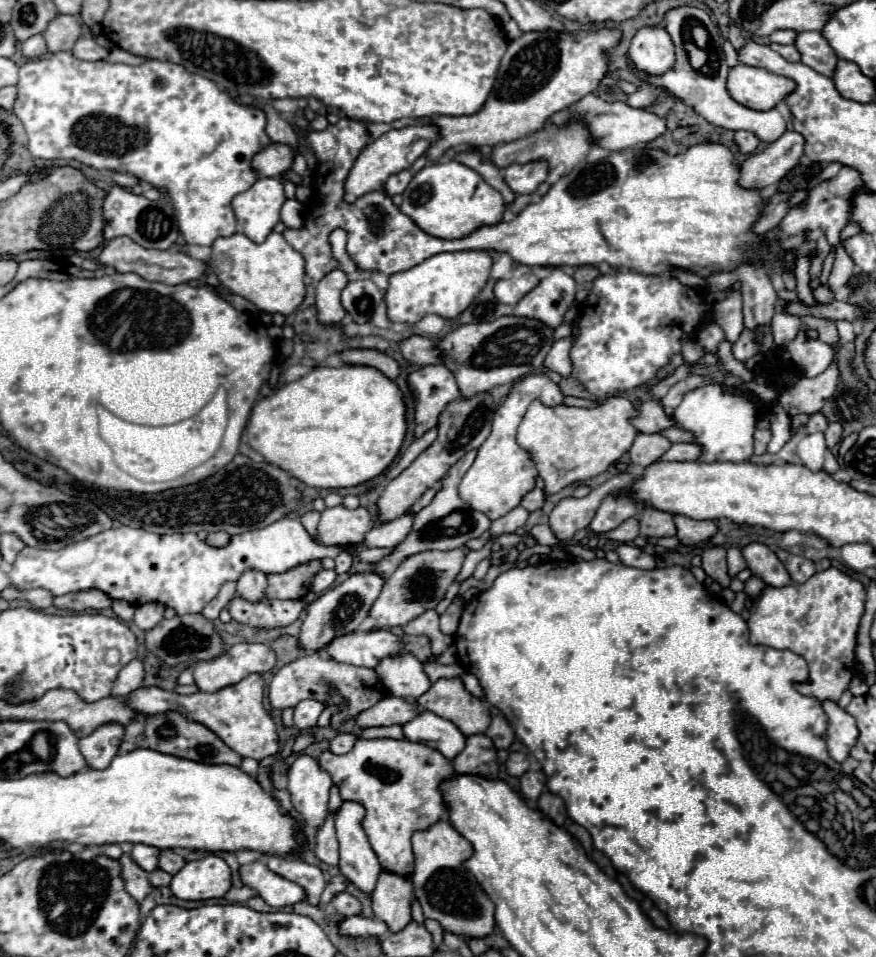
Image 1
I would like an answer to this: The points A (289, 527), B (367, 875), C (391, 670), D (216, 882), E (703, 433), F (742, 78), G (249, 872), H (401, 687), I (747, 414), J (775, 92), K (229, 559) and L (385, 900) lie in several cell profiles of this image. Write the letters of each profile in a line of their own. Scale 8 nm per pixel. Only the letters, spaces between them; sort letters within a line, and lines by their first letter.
A K
B
C H
D
E I
F J
G
L

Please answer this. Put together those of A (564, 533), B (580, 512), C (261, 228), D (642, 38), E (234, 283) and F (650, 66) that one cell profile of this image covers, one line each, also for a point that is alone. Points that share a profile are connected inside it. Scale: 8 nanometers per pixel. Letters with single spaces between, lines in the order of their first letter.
A B
C
D F
E

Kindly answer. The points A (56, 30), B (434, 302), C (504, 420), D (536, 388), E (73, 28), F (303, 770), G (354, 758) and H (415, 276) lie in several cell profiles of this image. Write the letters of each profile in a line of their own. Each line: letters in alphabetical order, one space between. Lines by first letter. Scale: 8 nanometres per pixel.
A E
B H
C D
F
G

